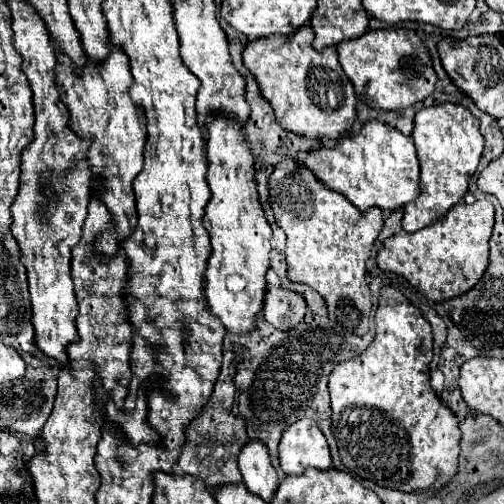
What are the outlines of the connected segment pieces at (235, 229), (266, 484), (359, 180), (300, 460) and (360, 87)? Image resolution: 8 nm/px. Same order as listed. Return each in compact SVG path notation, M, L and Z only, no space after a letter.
M209 115L205 127L207 127L207 157L209 157L207 181L211 187L211 199L205 207L203 225L211 235L211 247L213 247L205 271L205 297L211 313L223 321L229 333L249 333L251 329L255 329L255 317L261 313L265 301L265 273L269 269L271 225L267 223L265 211L259 201L257 181L255 181L255 159L247 137L241 133L243 125L239 121L233 121L231 117Z
M257 441L245 445L245 449L241 451L241 457L239 457L239 471L243 475L245 487L253 495L261 497L265 503L271 503L271 499L277 491L279 479L271 465L269 451L263 445L259 445Z
M369 121L359 133L341 139L337 145L311 151L303 165L325 187L341 193L363 213L371 207L395 211L419 197L419 163L413 139L381 121Z
M299 419L285 429L279 441L279 461L287 475L301 475L309 467L331 469L325 435L313 419Z
M377 29L337 45L339 63L351 79L359 99L381 111L399 111L429 97L435 89L435 71L431 55L411 29Z

